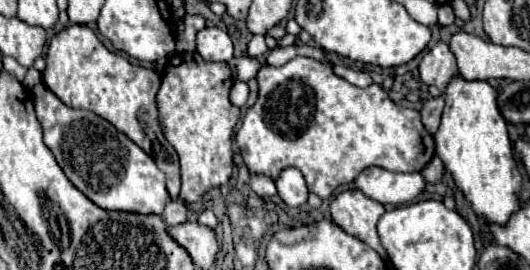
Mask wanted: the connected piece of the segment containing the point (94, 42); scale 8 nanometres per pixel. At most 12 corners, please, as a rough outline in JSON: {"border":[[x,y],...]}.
{"border":[[71,23],[43,83],[107,119],[167,177],[179,161],[159,121],[161,75]]}

